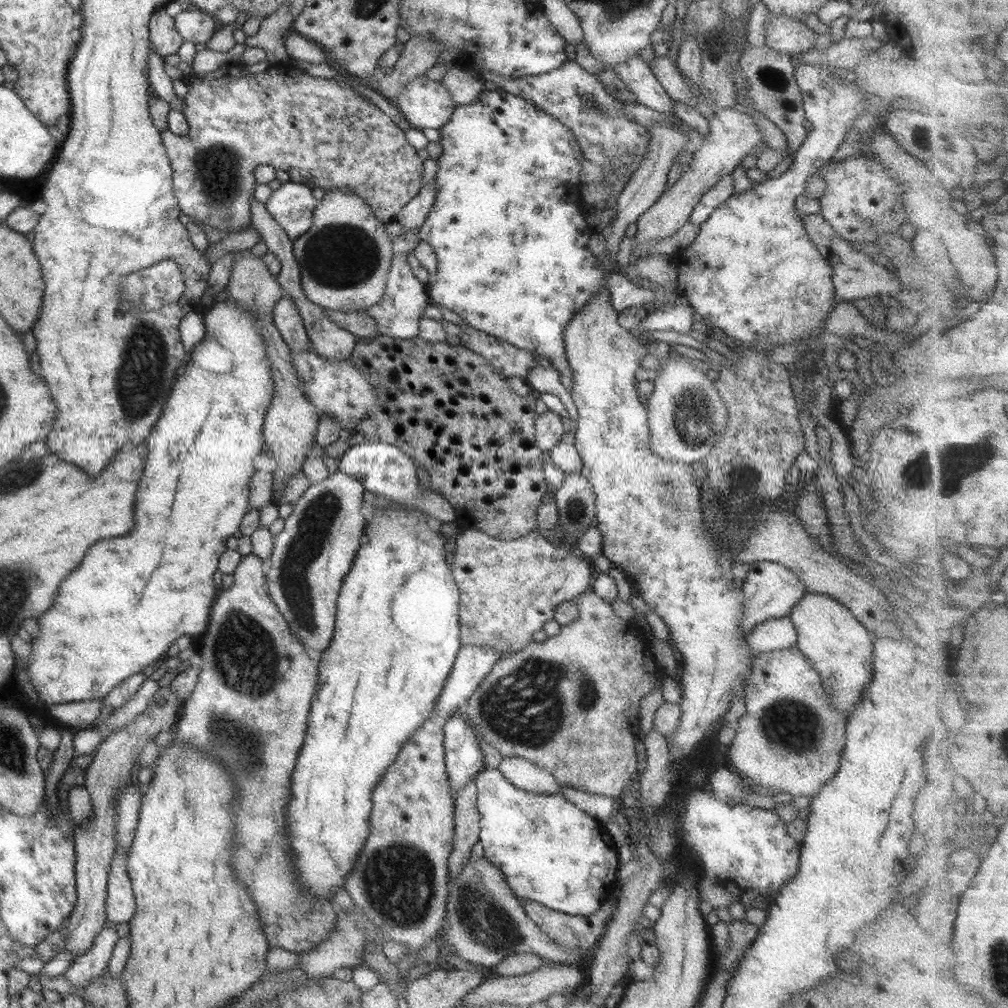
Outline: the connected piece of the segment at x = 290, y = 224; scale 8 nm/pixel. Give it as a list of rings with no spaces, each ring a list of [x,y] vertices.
[[[290,180],[272,191],[265,205],[272,218],[294,241],[310,230],[319,201],[312,195],[309,186]]]

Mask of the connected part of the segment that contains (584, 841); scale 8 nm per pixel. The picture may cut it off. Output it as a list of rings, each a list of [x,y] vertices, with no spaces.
[[[485,769],[476,775],[477,809],[480,813],[479,840],[485,857],[503,874],[518,896],[567,915],[594,914],[616,891],[620,862],[617,847],[602,821],[586,814],[564,795],[526,792],[510,784],[498,769]]]

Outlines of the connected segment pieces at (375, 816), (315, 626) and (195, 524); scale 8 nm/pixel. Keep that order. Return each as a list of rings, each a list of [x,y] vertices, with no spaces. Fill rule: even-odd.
[[[431,719],[425,720],[424,724],[407,740],[402,750],[397,754],[396,762],[392,766],[388,766],[386,775],[382,775],[382,779],[377,783],[372,795],[372,810],[370,815],[369,834],[367,841],[363,847],[363,851],[359,854],[359,860],[355,864],[354,870],[347,876],[345,882],[346,892],[352,897],[355,908],[363,910],[363,913],[380,929],[386,936],[387,940],[399,941],[408,947],[407,954],[412,954],[425,946],[425,942],[429,941],[433,936],[439,934],[439,930],[446,924],[447,917],[447,900],[449,895],[449,874],[448,859],[450,851],[453,849],[453,838],[455,833],[455,805],[454,797],[450,788],[448,773],[446,773],[445,765],[445,748],[443,745],[443,727],[442,723]]]
[[[341,470],[326,480],[312,484],[294,505],[293,513],[284,520],[284,530],[273,536],[273,552],[267,562],[265,579],[270,598],[284,615],[297,640],[322,652],[332,643],[337,615],[337,600],[346,574],[351,570],[365,532],[365,519],[360,513],[365,489],[363,484]]]
[[[228,300],[226,302],[213,303],[210,307],[202,310],[202,320],[206,329],[200,345],[188,353],[189,361],[184,363],[178,370],[171,386],[170,396],[167,398],[160,418],[157,418],[153,431],[147,438],[144,474],[138,484],[136,492],[136,510],[134,510],[134,530],[122,538],[106,540],[106,548],[90,548],[84,562],[66,578],[58,590],[58,598],[52,610],[48,610],[40,626],[42,636],[34,642],[34,648],[28,657],[28,669],[26,676],[35,686],[37,692],[51,696],[53,703],[84,702],[85,700],[101,700],[115,686],[124,682],[127,678],[138,674],[158,660],[162,654],[181,636],[192,637],[205,634],[211,619],[211,608],[218,597],[221,588],[214,582],[214,574],[218,572],[219,559],[228,549],[226,542],[232,536],[239,535],[240,523],[248,510],[248,496],[250,495],[249,484],[254,470],[254,458],[262,452],[265,440],[263,437],[263,424],[267,410],[270,408],[273,394],[274,381],[272,378],[271,362],[267,355],[267,348],[255,316],[238,303]]]

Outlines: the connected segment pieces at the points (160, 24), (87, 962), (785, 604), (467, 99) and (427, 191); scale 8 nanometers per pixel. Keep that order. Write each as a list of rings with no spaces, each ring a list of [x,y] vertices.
[[[160,8],[150,18],[149,40],[151,49],[154,49],[162,59],[172,54],[177,54],[184,40],[176,31],[174,18],[170,17],[166,8]]]
[[[108,921],[94,937],[92,946],[78,955],[64,973],[64,978],[74,986],[74,990],[86,990],[90,980],[104,973],[118,939],[117,925]]]
[[[756,562],[750,564],[750,574],[742,586],[745,611],[743,614],[742,632],[749,635],[758,623],[771,618],[788,617],[794,604],[807,592],[803,582],[786,566],[778,566],[772,562]]]
[[[460,66],[448,69],[440,84],[450,92],[456,106],[474,102],[484,91],[484,81],[474,72]]]
[[[435,182],[429,186],[422,187],[421,191],[410,201],[394,218],[405,230],[419,230],[430,214],[434,204]]]

